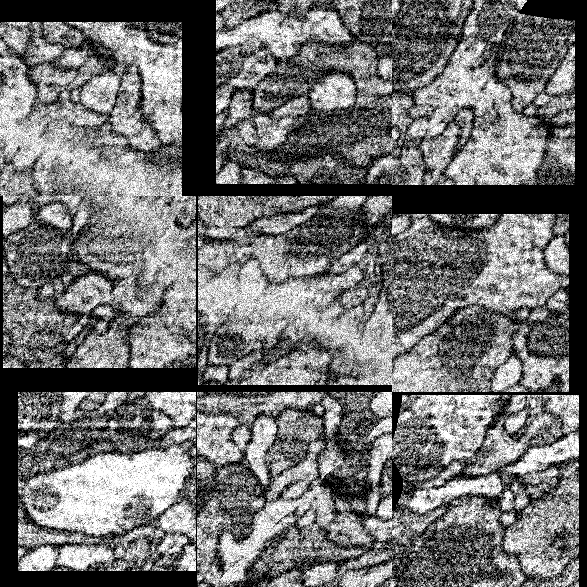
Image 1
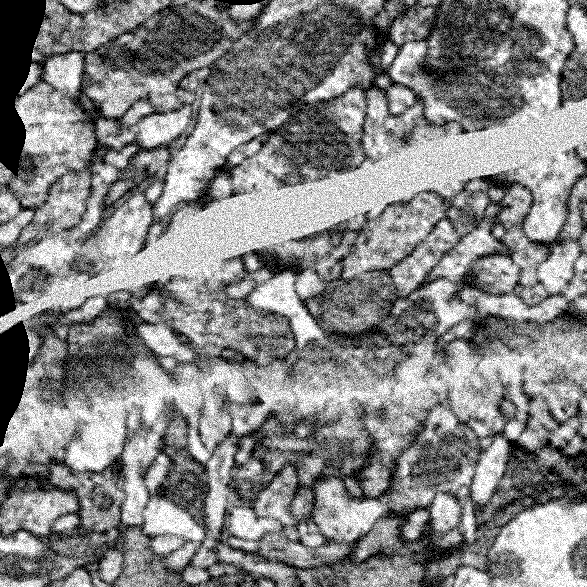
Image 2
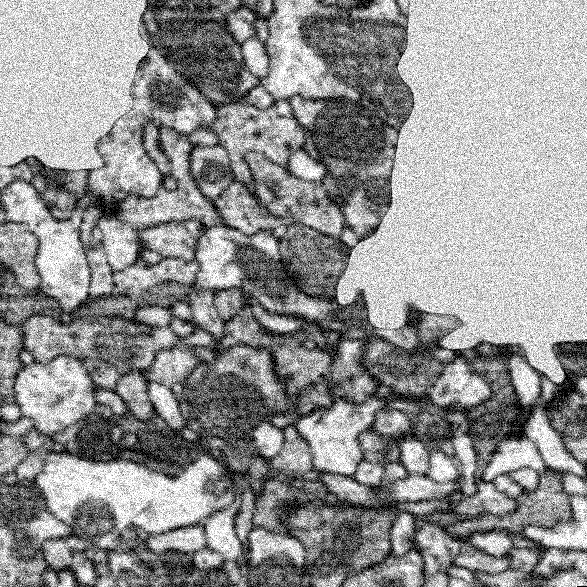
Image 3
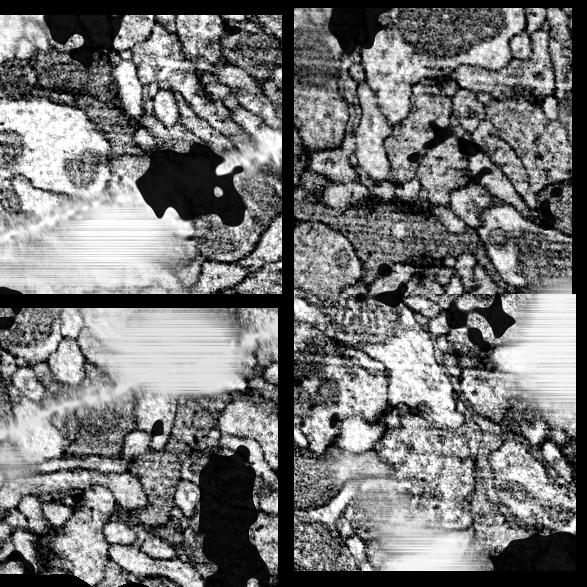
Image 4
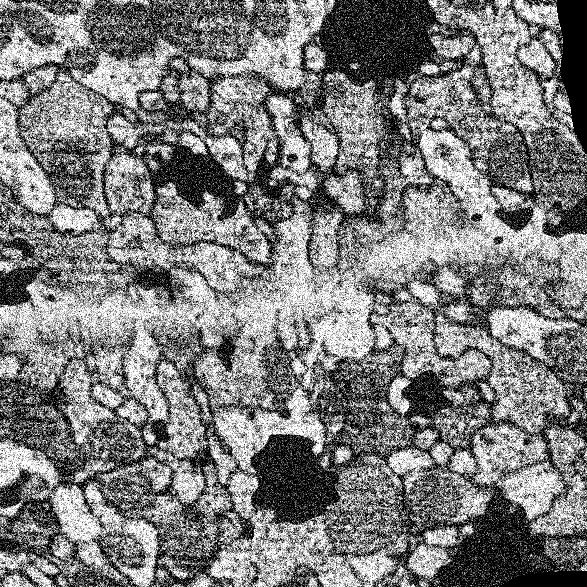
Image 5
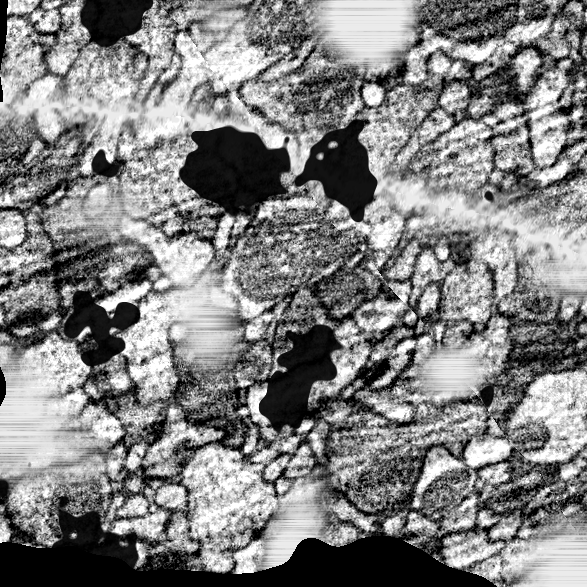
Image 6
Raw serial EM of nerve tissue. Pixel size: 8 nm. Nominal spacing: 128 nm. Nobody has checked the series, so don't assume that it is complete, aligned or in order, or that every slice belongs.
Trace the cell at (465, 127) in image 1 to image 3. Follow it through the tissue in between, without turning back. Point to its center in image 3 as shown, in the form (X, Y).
(152, 141)

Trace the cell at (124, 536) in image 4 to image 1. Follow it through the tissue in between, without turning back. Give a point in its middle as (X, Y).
(361, 581)

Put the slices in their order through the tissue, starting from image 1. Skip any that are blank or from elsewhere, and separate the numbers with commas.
1, 3, 2, 4, 6, 5

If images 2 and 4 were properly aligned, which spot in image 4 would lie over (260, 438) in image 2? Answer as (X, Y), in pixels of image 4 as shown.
(23, 372)

